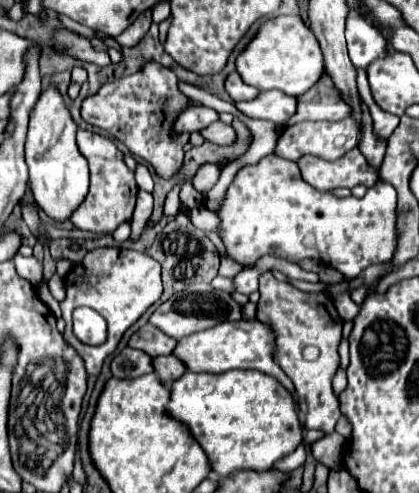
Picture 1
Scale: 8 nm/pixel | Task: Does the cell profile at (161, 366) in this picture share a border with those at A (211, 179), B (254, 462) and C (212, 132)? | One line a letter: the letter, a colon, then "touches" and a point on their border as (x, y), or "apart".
A: apart
B: touches (177, 378)
C: apart

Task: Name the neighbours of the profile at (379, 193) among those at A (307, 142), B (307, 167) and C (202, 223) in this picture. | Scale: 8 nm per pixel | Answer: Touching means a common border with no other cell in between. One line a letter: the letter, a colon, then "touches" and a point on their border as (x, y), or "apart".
A: touches (284, 157)
B: touches (307, 182)
C: touches (217, 219)

